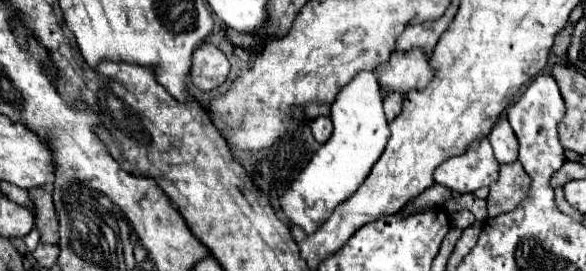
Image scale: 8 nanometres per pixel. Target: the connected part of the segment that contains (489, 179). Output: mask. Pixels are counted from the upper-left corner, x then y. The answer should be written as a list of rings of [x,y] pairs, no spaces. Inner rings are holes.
[[[488,136],[468,146],[462,156],[446,160],[434,170],[434,182],[460,194],[473,193],[498,180],[500,164],[492,154]]]

